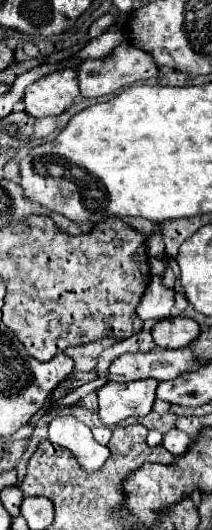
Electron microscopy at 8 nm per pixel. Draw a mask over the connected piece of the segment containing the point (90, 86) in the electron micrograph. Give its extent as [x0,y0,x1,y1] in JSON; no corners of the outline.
[78,43,158,97]

